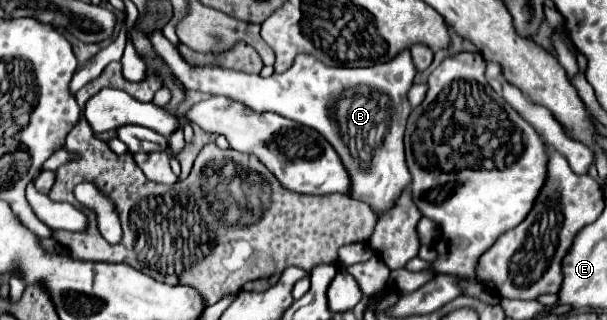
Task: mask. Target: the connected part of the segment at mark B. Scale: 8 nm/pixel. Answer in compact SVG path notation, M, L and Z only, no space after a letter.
M153 32L149 40L155 52L187 86L187 90L229 96L233 100L243 102L255 112L275 112L317 130L339 154L351 180L351 196L369 204L375 214L383 214L393 208L401 192L411 184L411 176L403 156L403 132L407 116L411 112L411 106L407 102L407 90L411 88L417 72L411 64L409 52L399 54L387 64L377 64L371 68L327 66L315 56L303 52L283 74L261 78L259 74L235 72L221 66L193 66L183 60L177 48L161 32Z

